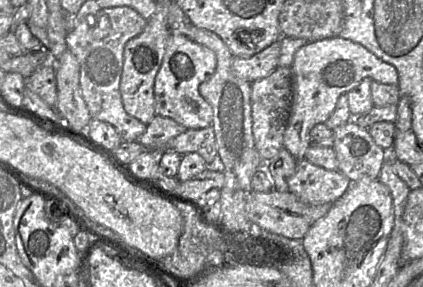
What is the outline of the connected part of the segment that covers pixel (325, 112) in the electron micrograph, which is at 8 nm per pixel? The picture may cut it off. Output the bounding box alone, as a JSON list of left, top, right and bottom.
[283,37,398,161]

